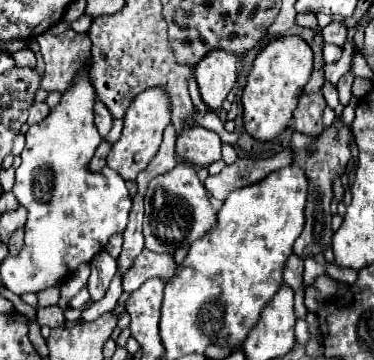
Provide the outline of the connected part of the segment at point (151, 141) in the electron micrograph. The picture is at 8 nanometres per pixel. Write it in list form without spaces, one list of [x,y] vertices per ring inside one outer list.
[[[149,89],[139,93],[133,103],[129,105],[125,119],[123,119],[123,131],[119,141],[111,147],[107,155],[107,165],[117,171],[123,179],[135,179],[153,159],[157,153],[161,139],[163,139],[163,129],[171,123],[171,109],[169,109],[169,97],[163,89]]]

